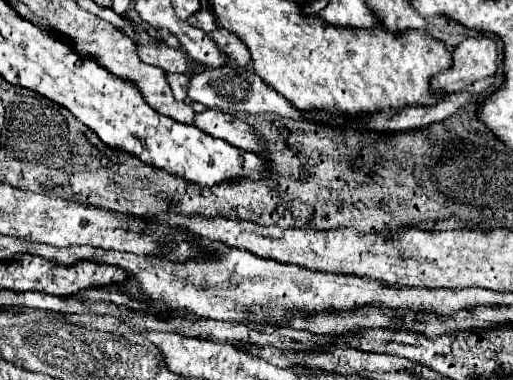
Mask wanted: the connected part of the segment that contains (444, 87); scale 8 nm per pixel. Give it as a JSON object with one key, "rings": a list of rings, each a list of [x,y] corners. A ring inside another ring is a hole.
{"rings":[[[487,36],[465,38],[451,56],[451,68],[433,76],[433,92],[461,92],[467,84],[493,76],[497,70],[497,44]]]}

